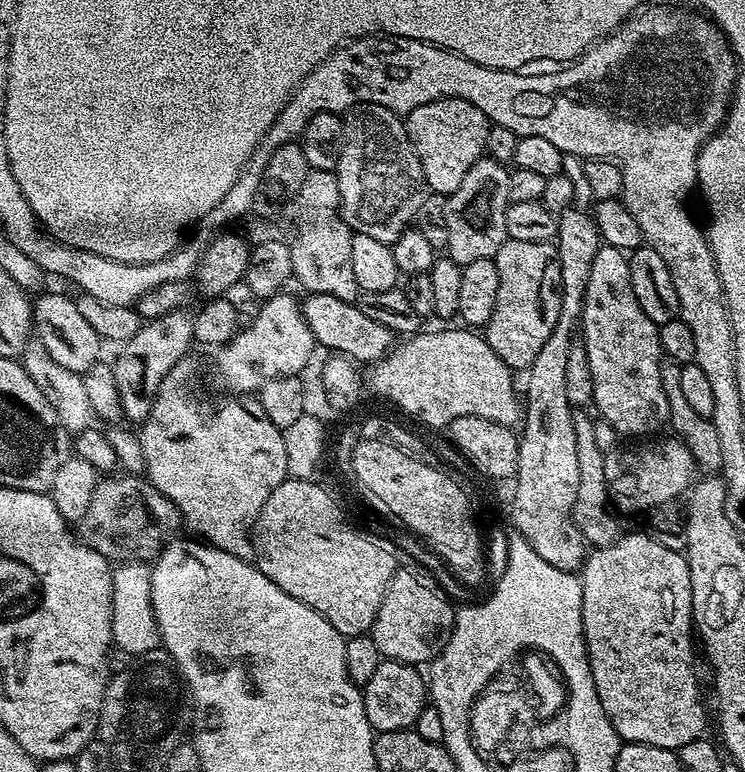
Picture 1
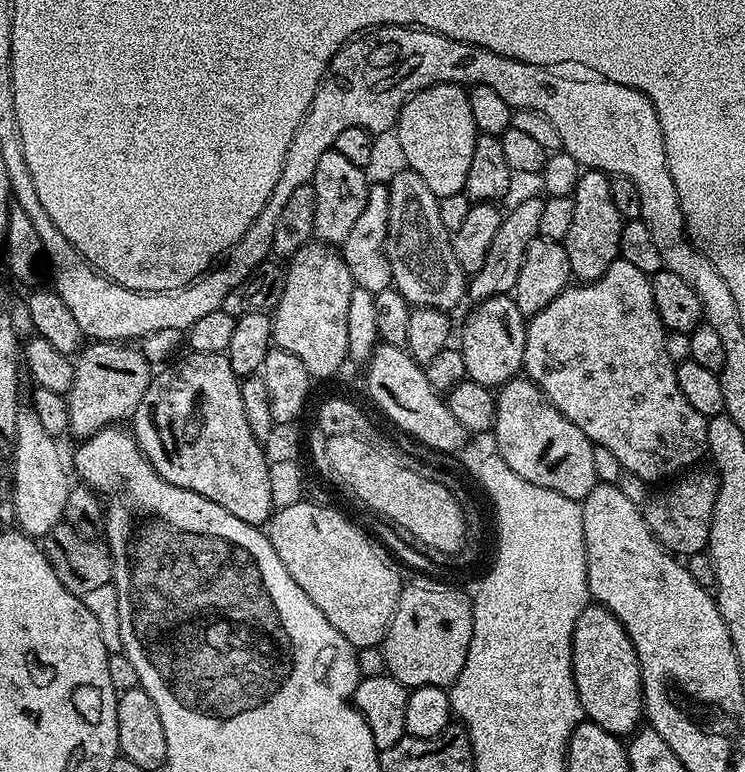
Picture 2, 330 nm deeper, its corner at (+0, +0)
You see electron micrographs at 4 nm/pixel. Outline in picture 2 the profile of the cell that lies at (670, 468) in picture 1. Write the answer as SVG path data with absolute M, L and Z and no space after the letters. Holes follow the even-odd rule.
M692 470L681 475L679 479L672 482L677 484L669 483L664 486L669 488L664 488L661 492L653 491L642 505L644 521L650 526L656 541L680 558L687 558L707 549L714 502L718 498L720 489L720 481L715 471L696 471Z

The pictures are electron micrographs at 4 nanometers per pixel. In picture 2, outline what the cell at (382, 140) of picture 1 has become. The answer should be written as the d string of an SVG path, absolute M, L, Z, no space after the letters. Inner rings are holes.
M403 170L393 180L387 181L388 197L388 261L395 288L405 296L409 305L417 308L452 307L466 296L466 274L454 258L450 233L442 226L438 214L437 196L411 170Z

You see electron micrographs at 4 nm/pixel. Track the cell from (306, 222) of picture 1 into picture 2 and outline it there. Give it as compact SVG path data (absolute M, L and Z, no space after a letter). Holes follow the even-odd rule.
M329 150L318 158L318 166L314 170L312 186L317 194L317 206L314 208L313 233L319 243L329 246L343 246L346 238L350 238L350 230L354 222L358 222L358 214L368 201L370 180L367 180L365 169L354 166L342 154Z

